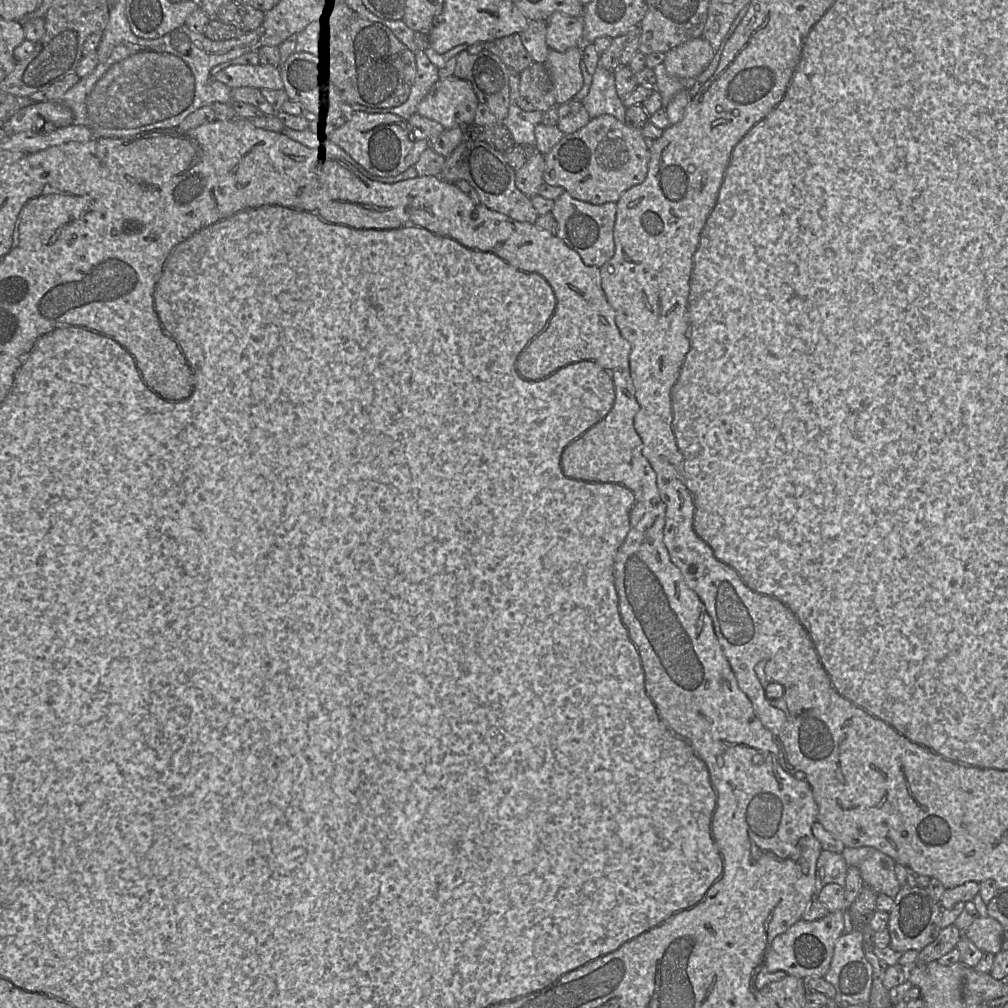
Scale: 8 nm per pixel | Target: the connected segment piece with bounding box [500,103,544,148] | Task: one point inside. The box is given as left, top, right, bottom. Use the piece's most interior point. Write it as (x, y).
(521, 124)

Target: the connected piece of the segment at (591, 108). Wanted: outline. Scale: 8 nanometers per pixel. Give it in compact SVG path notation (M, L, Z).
M598 67L593 75L593 82L588 96L581 102L591 119L611 115L624 122L627 108L623 99L618 97L615 75L602 67Z

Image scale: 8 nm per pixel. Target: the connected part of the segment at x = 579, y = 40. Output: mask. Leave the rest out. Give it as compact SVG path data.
M554 14L546 22L546 43L558 52L582 46L584 43L584 24L580 18L564 14Z

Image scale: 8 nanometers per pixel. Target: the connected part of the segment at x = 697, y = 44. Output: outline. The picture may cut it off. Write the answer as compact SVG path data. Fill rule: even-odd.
M698 37L665 53L663 64L674 78L696 79L709 66L714 55L711 44Z

